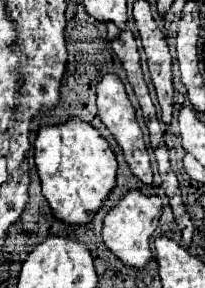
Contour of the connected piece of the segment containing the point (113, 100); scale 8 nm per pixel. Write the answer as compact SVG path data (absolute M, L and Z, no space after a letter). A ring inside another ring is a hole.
M107 73L103 75L103 79L99 81L97 85L97 109L99 109L99 117L101 121L107 125L107 129L113 133L113 137L117 139L117 143L121 145L123 149L123 155L125 155L125 161L129 163L131 171L147 185L151 185L153 181L153 173L151 173L151 163L149 163L149 155L147 155L147 149L145 149L145 141L143 141L143 133L141 133L141 127L135 119L135 109L125 93L125 85L123 81L119 79L117 73Z

